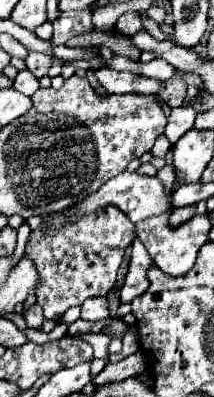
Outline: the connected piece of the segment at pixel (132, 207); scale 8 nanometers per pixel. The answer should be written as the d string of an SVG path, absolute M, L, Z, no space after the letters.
M122 172L122 174L114 176L112 180L108 180L98 192L94 192L84 202L80 202L78 214L94 212L94 208L102 208L106 204L114 204L122 212L126 212L130 216L130 220L136 224L136 222L146 220L150 216L172 212L174 206L170 204L170 200L172 200L172 190L166 190L166 186L158 180L158 176L146 176L146 174L140 174L140 172Z

